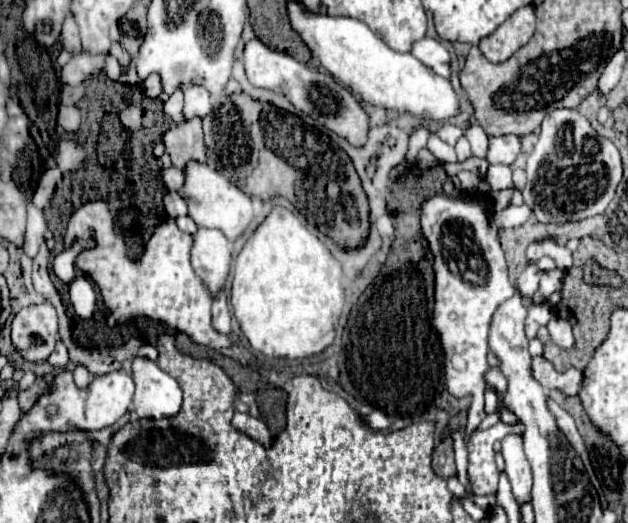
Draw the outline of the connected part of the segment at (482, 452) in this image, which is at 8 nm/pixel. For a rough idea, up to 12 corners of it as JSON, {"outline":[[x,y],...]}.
{"outline":[[499,421],[471,433],[469,485],[475,495],[497,493],[499,471],[493,443],[509,433],[523,435],[521,421]]}

